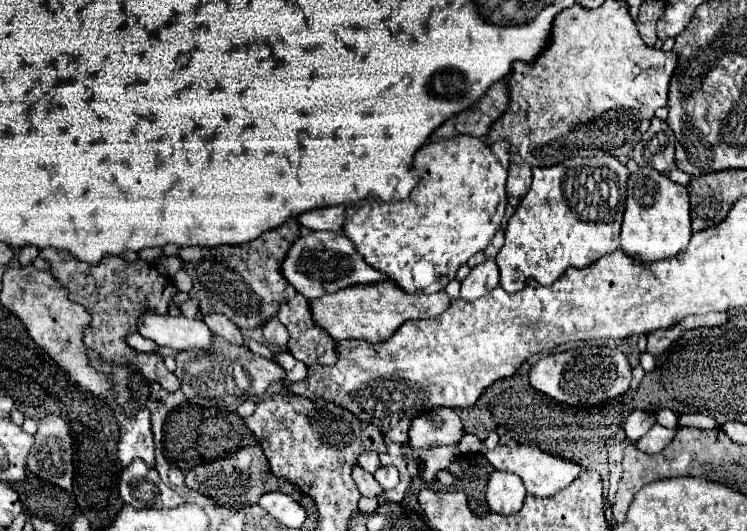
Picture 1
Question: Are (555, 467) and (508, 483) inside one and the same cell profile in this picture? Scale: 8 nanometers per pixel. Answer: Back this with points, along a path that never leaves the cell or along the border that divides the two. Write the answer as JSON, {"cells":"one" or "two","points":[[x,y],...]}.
{"cells":"two","points":[[494,469],[509,471],[513,474],[517,474],[517,476],[520,476],[526,488],[526,494]]}

